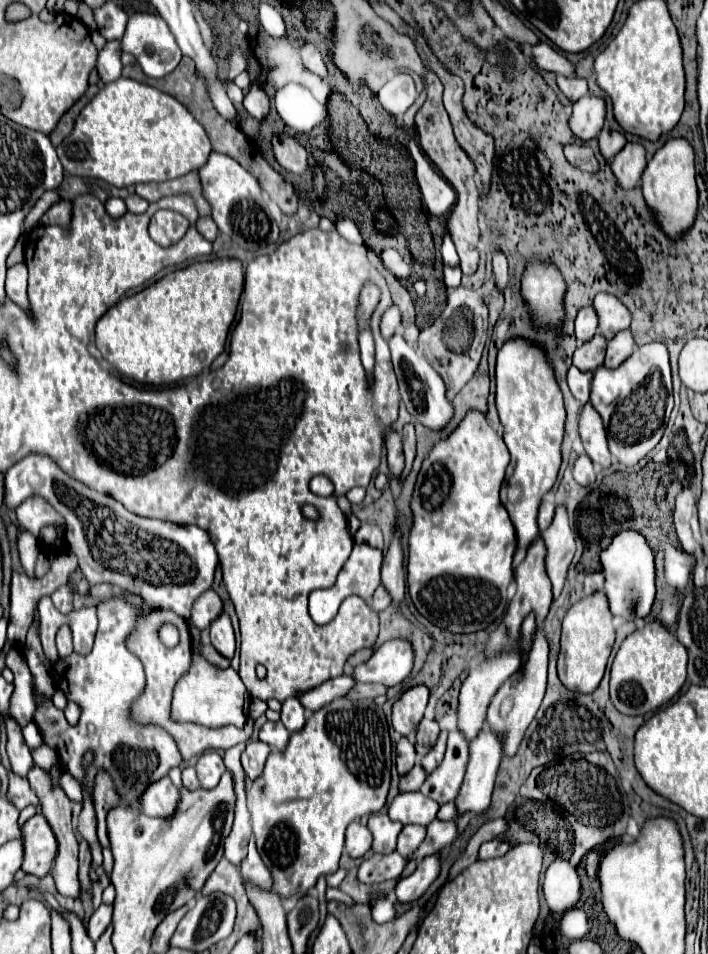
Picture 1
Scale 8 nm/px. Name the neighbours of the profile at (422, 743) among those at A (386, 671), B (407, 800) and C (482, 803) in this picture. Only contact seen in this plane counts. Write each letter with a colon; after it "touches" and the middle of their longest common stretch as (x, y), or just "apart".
A: apart
B: apart
C: apart

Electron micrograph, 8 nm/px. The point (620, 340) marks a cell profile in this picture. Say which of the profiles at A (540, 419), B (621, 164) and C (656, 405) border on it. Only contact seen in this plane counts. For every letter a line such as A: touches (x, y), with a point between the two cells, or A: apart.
A: apart
B: apart
C: touches (622, 362)

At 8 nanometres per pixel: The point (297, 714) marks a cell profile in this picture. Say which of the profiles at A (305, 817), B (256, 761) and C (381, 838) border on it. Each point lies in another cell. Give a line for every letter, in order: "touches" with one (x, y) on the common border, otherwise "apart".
A: touches (302, 726)
B: apart
C: apart

